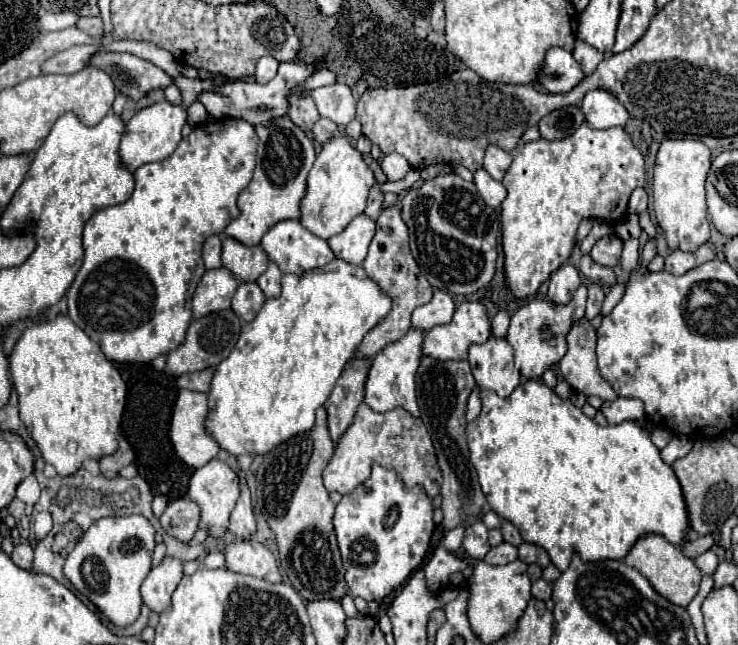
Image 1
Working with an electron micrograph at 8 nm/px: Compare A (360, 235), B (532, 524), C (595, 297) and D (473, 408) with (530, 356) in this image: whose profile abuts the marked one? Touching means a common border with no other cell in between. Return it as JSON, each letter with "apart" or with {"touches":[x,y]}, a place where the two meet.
{"A":"apart","B":{"touches":[531,379]},"C":{"touches":[586,300]},"D":"apart"}

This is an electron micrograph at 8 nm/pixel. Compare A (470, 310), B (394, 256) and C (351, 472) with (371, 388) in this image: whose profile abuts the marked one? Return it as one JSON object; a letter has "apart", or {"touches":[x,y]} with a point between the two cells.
{"A":{"touches":[422,344]},"B":{"touches":[391,343]},"C":{"touches":[390,409]}}

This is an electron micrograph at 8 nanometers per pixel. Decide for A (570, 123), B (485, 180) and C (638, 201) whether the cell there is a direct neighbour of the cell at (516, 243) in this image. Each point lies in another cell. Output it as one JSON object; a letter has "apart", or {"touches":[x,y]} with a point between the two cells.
{"A":{"touches":[563,137]},"B":{"touches":[506,194]},"C":{"touches":[630,196]}}

